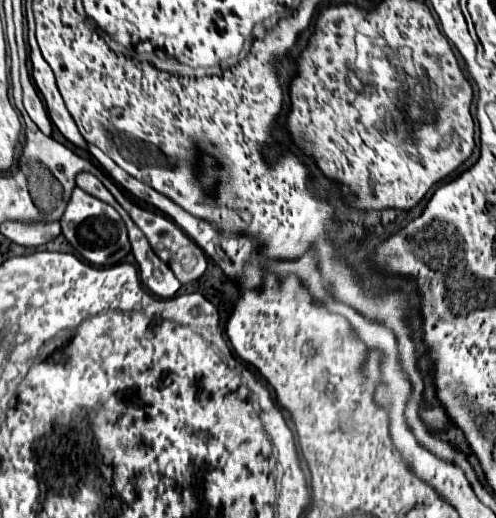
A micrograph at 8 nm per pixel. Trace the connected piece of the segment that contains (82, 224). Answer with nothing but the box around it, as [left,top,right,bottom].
[60,187,130,267]

